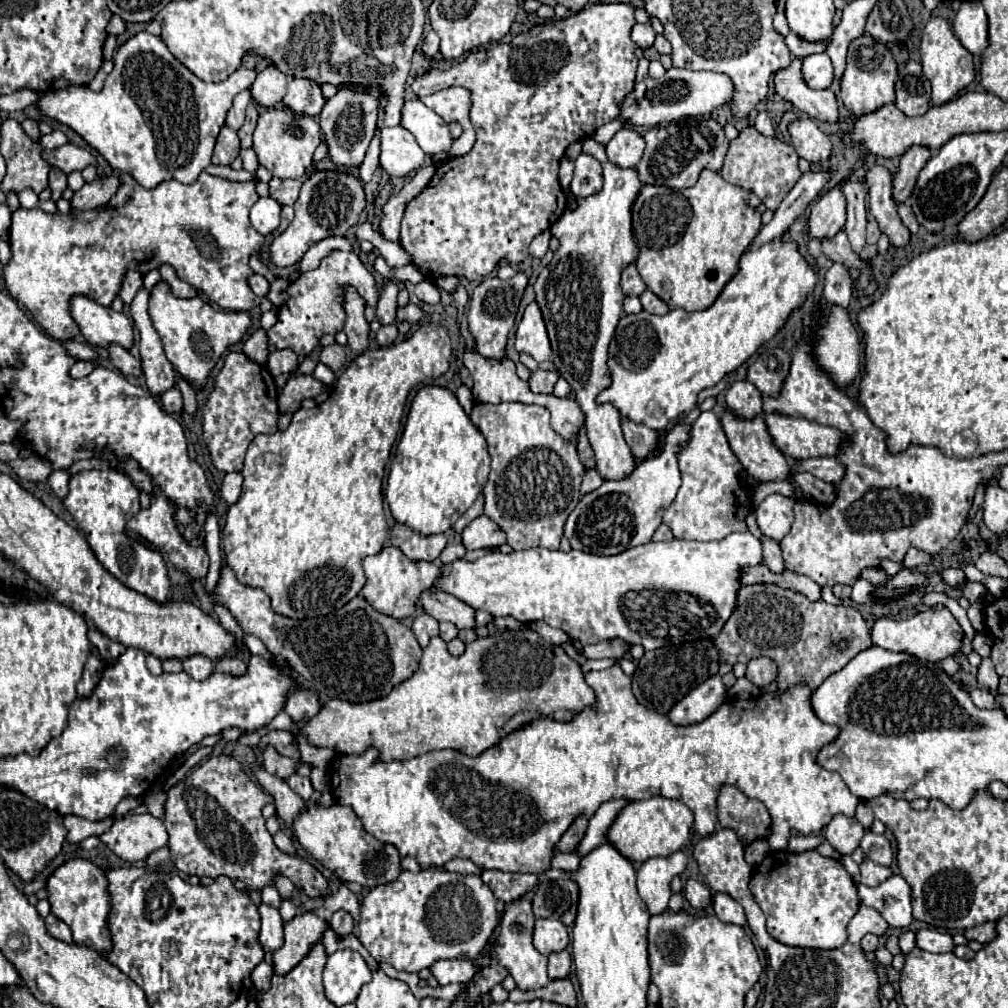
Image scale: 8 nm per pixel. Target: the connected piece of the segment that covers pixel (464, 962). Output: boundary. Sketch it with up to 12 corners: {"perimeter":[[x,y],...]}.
{"perimeter":[[469,959],[437,961],[431,967],[439,985],[473,977]]}

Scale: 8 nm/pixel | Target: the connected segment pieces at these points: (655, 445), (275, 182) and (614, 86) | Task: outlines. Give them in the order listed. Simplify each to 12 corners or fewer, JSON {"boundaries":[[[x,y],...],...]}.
{"boundaries":[[[621,419],[627,445],[639,461],[659,449],[659,433]],[[307,177],[271,179],[271,197],[293,205]],[[595,3],[415,79],[477,141],[409,203],[425,277],[475,281],[563,215],[621,115],[635,7]]]}

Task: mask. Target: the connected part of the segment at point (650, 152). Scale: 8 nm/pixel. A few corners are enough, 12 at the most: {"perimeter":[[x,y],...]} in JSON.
{"perimeter":[[715,119],[645,133],[639,179],[693,187],[729,147]]}

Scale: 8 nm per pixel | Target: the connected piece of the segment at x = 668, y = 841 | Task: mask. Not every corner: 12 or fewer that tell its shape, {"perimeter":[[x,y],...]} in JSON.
{"perimeter":[[631,801],[609,827],[627,859],[665,857],[689,845],[683,801]]}

